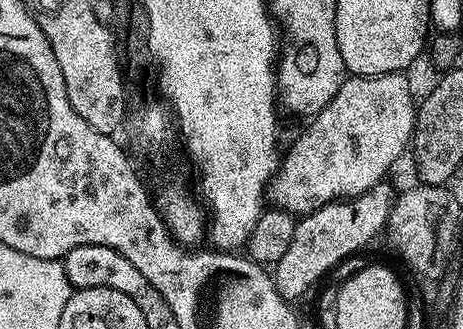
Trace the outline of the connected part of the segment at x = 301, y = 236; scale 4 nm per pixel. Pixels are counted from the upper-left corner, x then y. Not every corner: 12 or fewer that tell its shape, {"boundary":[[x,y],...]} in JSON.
{"boundary":[[388,181],[298,221],[271,270],[286,300],[303,297],[386,229]]}

